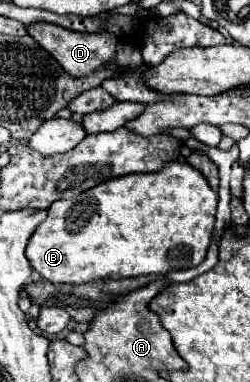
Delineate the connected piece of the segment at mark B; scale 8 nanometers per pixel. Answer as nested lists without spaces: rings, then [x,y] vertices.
[[[169,163],[169,167],[165,171],[161,171],[161,175],[125,175],[121,179],[111,179],[109,183],[101,183],[73,199],[59,199],[57,203],[53,203],[47,211],[47,219],[41,223],[41,227],[37,227],[37,231],[31,235],[29,243],[27,243],[27,259],[33,267],[33,271],[37,271],[43,279],[47,279],[49,283],[73,283],[73,285],[81,285],[81,283],[89,283],[89,281],[97,281],[97,279],[123,279],[123,277],[139,277],[139,275],[165,275],[169,271],[179,271],[179,269],[191,269],[197,267],[203,259],[205,253],[209,249],[211,243],[211,231],[213,231],[213,221],[215,221],[215,209],[217,209],[217,193],[209,187],[207,179],[193,167],[189,167],[187,163]]]

